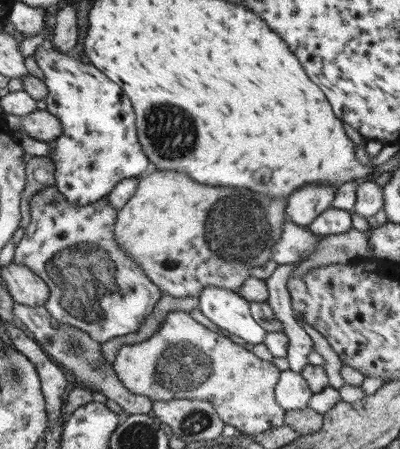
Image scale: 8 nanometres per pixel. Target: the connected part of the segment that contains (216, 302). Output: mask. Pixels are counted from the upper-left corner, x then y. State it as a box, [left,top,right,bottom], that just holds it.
[199,286,267,344]

